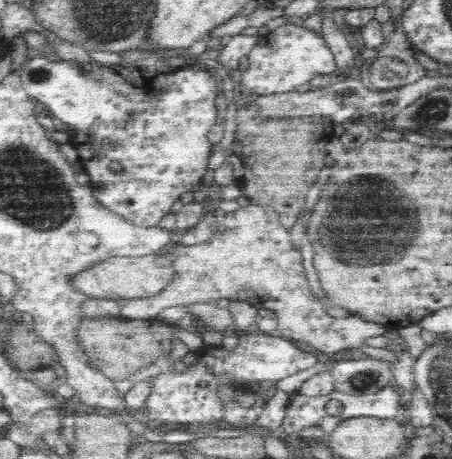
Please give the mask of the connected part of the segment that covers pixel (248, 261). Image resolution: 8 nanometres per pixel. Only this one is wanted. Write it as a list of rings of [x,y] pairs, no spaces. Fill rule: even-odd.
[[[251,203],[239,207],[218,220],[217,230],[209,240],[189,246],[179,243],[171,251],[176,255],[172,266],[178,274],[177,279],[160,294],[148,298],[119,299],[120,317],[150,321],[164,309],[175,305],[215,302],[218,299],[246,301],[257,309],[274,311],[277,330],[282,337],[309,343],[324,358],[332,358],[333,354],[343,350],[360,349],[366,339],[387,332],[382,325],[353,315],[334,319],[321,303],[315,301],[304,273],[301,250],[290,243],[290,235],[272,206]]]

